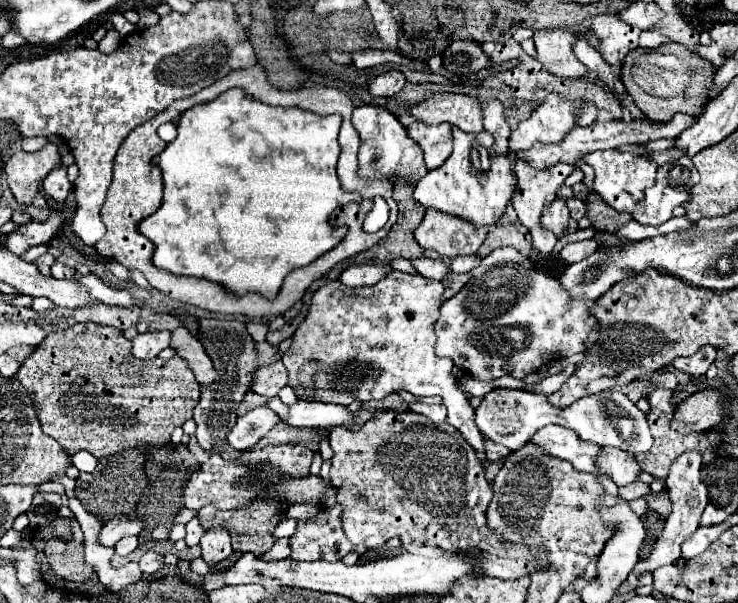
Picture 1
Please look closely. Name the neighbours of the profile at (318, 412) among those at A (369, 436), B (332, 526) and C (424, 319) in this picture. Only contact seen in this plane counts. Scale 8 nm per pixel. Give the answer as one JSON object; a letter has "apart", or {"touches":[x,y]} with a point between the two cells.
{"A":{"touches":[340,427]},"B":"apart","C":{"touches":[324,401]}}

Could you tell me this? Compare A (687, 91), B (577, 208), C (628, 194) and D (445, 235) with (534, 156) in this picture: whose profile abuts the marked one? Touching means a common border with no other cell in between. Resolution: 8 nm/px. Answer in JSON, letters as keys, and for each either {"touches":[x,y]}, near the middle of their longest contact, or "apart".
{"A":{"touches":[670,118]},"B":"apart","C":{"touches":[598,150]},"D":"apart"}

